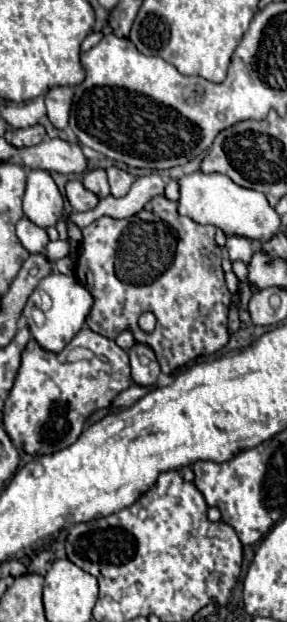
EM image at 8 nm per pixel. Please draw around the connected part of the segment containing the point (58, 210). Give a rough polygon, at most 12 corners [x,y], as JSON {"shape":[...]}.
{"shape":[[48,171],[28,173],[24,215],[38,227],[64,219]]}

